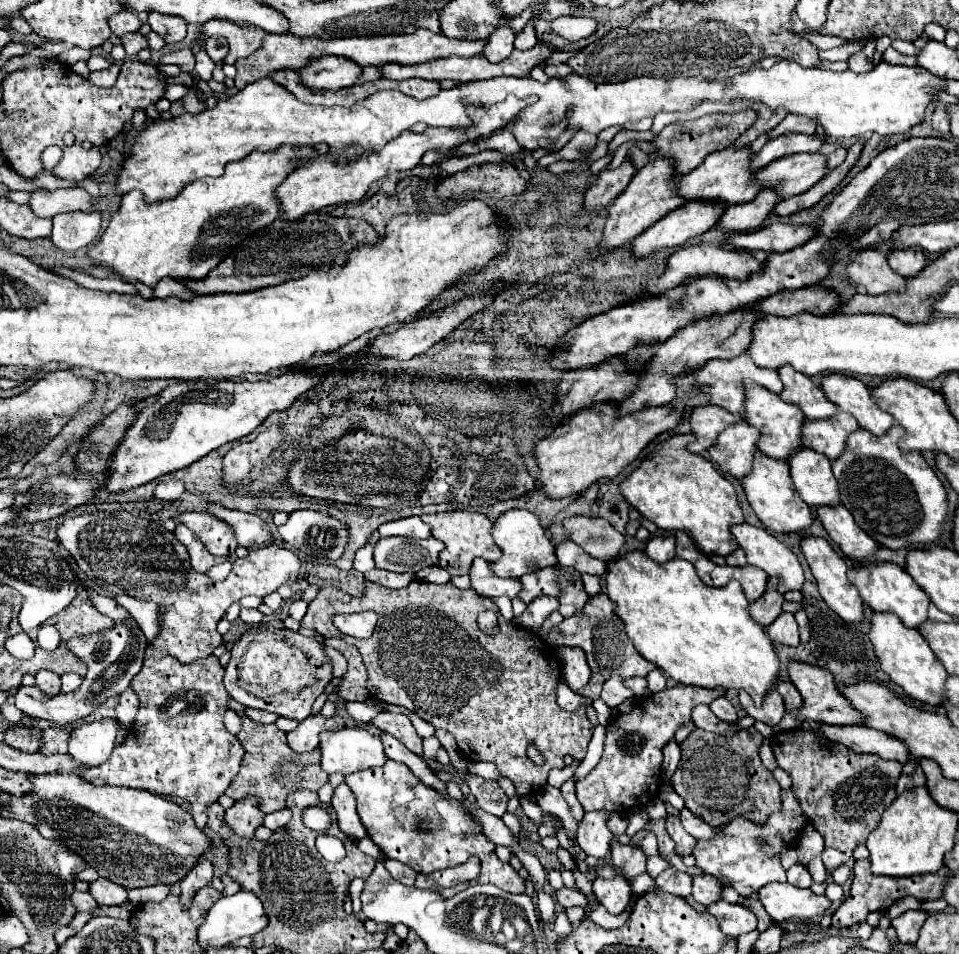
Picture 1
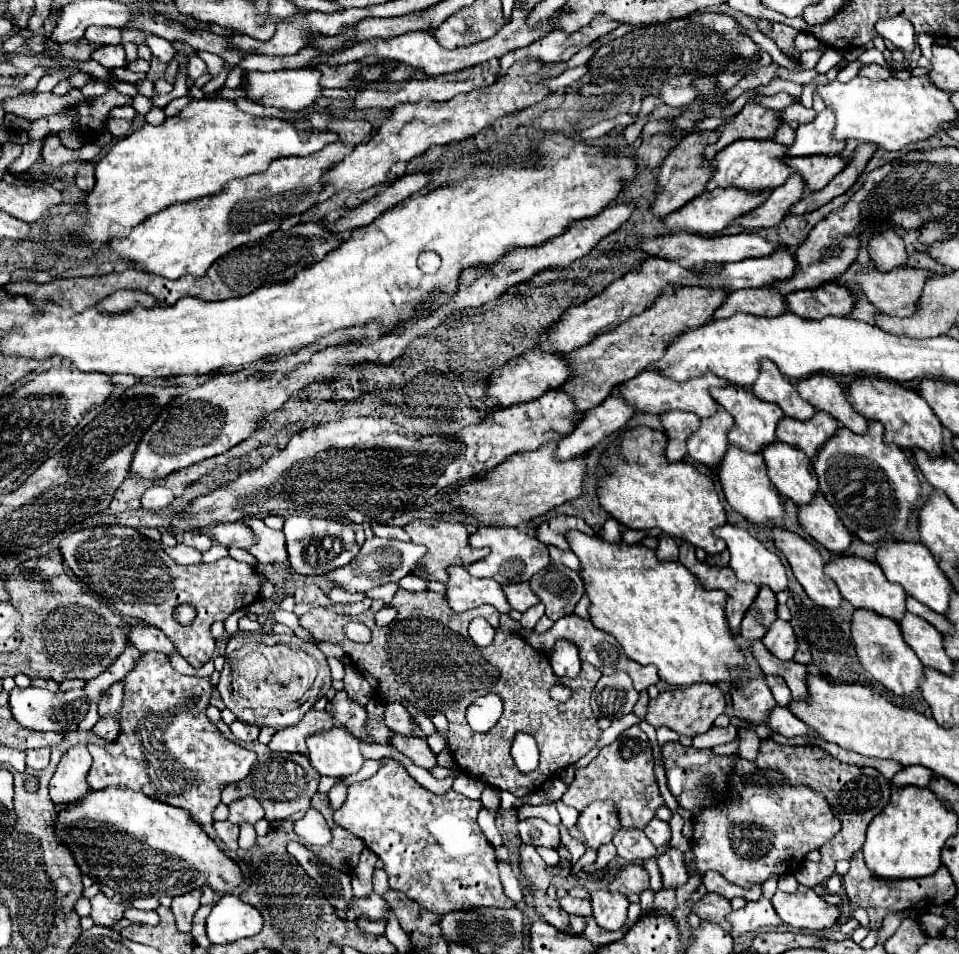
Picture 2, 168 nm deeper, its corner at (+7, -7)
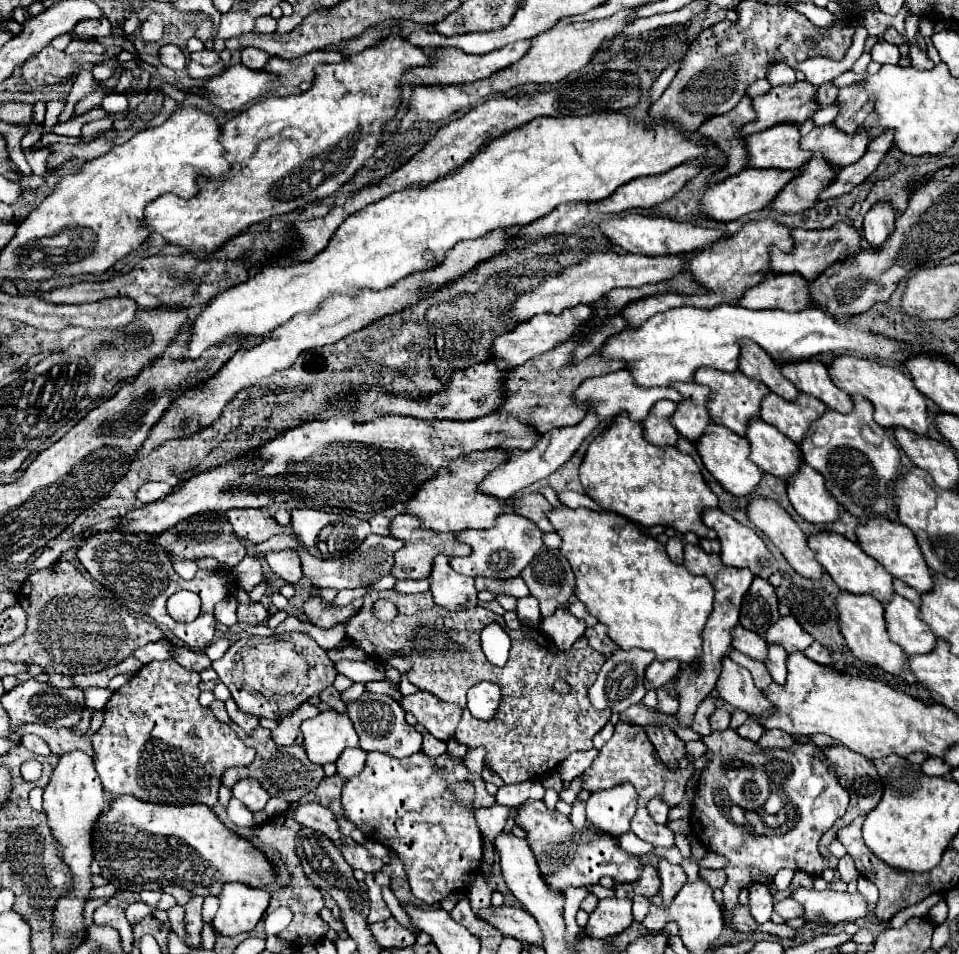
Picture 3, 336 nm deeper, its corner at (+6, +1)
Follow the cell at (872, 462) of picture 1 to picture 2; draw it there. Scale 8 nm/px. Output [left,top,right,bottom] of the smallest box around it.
[812,419,920,543]

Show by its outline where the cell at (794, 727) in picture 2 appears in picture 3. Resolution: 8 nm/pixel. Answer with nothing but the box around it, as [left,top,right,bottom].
[717,659,775,717]

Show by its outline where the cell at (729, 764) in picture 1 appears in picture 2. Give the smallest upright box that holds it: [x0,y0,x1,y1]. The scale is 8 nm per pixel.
[662,743,734,815]

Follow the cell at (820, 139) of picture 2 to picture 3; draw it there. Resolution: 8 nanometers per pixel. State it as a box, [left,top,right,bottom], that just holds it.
[833,85,873,135]

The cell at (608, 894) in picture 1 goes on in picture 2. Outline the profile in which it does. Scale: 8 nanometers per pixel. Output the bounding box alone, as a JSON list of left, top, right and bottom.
[592,891,628,931]

